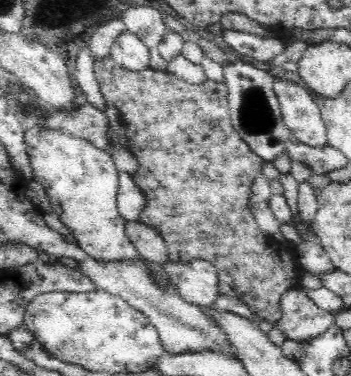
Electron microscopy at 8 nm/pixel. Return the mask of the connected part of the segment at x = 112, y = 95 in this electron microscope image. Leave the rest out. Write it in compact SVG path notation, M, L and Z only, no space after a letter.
M104 56L100 60L97 60L95 62L94 72L96 72L96 79L98 80L99 87L102 89L106 103L110 103L110 106L118 111L118 119L122 123L122 135L126 135L126 148L128 148L130 154L134 155L135 170L131 173L132 179L138 185L138 189L142 191L143 196L143 208L142 212L139 213L138 222L152 227L152 229L158 231L158 234L162 235L162 239L166 243L168 260L176 263L190 263L193 260L202 259L208 263L212 263L216 267L216 273L220 277L219 295L237 300L241 304L246 304L256 316L276 324L282 318L282 296L286 291L290 291L297 286L305 271L298 262L295 245L288 242L274 242L264 231L260 230L250 210L250 186L252 186L256 174L260 172L260 168L263 167L265 161L250 148L250 145L245 140L242 140L237 129L233 127L227 97L227 86L225 83L206 80L204 83L192 84L177 78L168 70L158 71L151 68L144 68L138 71L131 71L121 67L110 56Z

